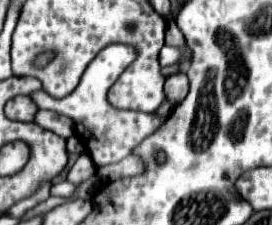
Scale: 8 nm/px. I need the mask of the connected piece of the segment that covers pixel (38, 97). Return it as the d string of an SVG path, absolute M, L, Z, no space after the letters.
M113 43L109 47L105 47L103 51L99 51L99 55L89 63L89 67L85 69L77 89L73 93L69 93L63 99L55 99L51 95L47 95L45 91L37 91L33 93L33 101L39 105L39 109L49 109L49 111L57 111L65 117L71 117L75 121L77 127L77 135L81 137L81 141L85 143L93 163L97 167L103 165L111 165L111 163L119 163L121 159L125 159L127 155L133 153L133 149L153 131L157 131L163 123L165 117L159 117L155 113L141 113L141 111L123 111L113 107L107 101L107 93L111 89L111 85L119 79L119 75L125 71L125 67L129 67L137 57L137 49L133 45L125 45L125 43Z

